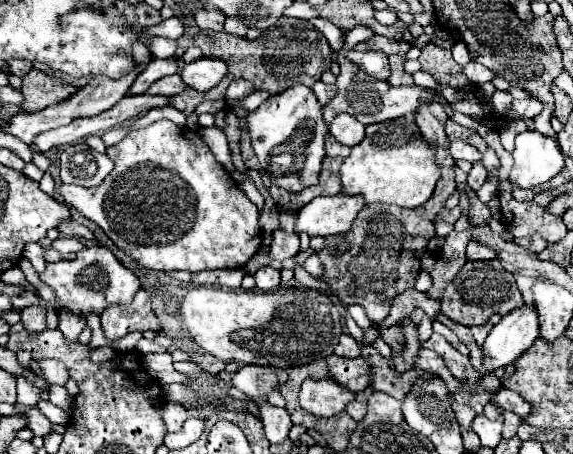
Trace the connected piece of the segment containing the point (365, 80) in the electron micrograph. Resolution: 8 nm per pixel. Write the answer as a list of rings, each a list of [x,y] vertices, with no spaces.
[[[358,25],[354,27],[349,33],[345,35],[345,44],[343,49],[337,55],[337,63],[341,65],[341,73],[337,77],[337,97],[323,107],[323,117],[325,117],[325,123],[329,125],[335,117],[335,113],[351,113],[355,119],[359,119],[361,123],[365,125],[371,125],[371,123],[379,123],[379,121],[387,121],[387,119],[397,119],[397,117],[403,117],[407,113],[415,113],[421,105],[425,103],[441,103],[443,97],[433,91],[433,89],[425,89],[425,87],[419,87],[419,85],[409,85],[409,87],[391,87],[387,85],[387,81],[379,81],[379,79],[373,79],[371,75],[367,75],[365,71],[361,71],[355,63],[351,63],[347,59],[346,54],[351,48],[353,48],[360,40],[368,40],[374,35],[373,31],[368,27]]]

